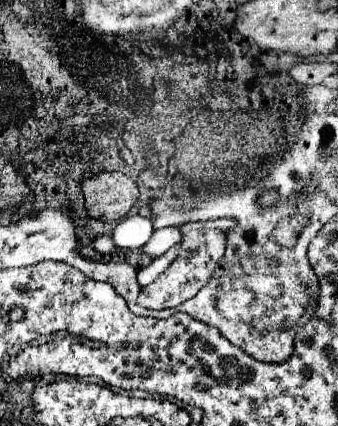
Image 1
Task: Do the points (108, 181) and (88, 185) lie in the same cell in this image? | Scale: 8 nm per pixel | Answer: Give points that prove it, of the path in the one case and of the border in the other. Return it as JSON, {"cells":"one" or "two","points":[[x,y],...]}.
{"cells":"one","points":[[99,184]]}

